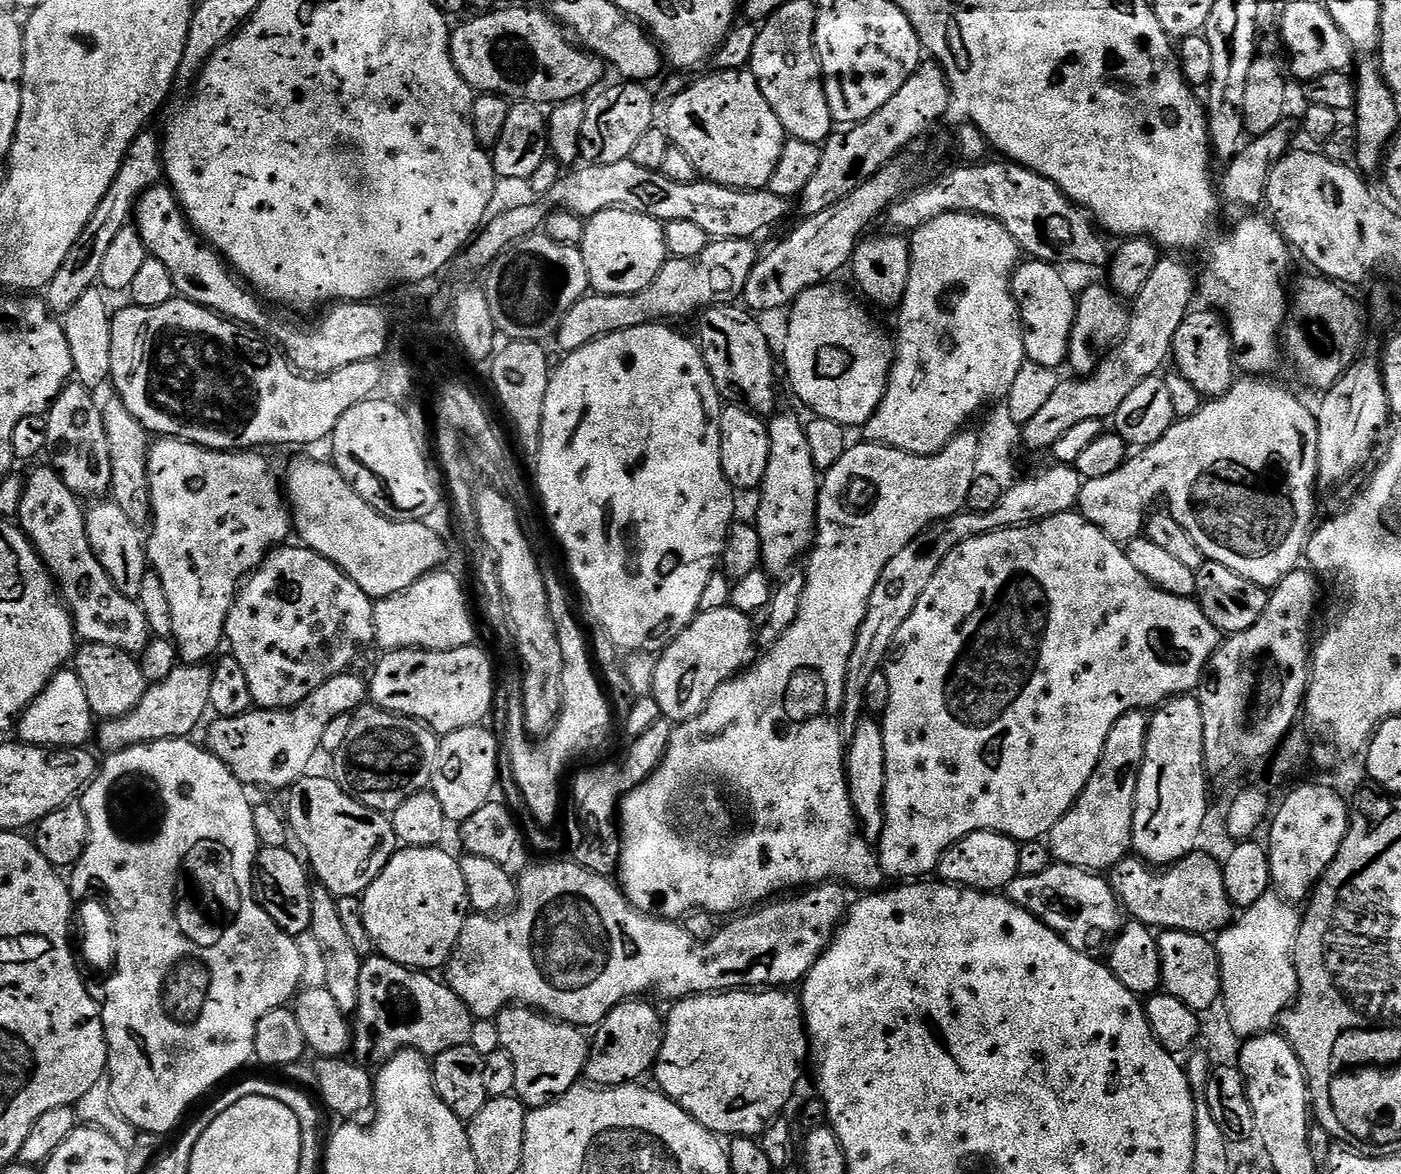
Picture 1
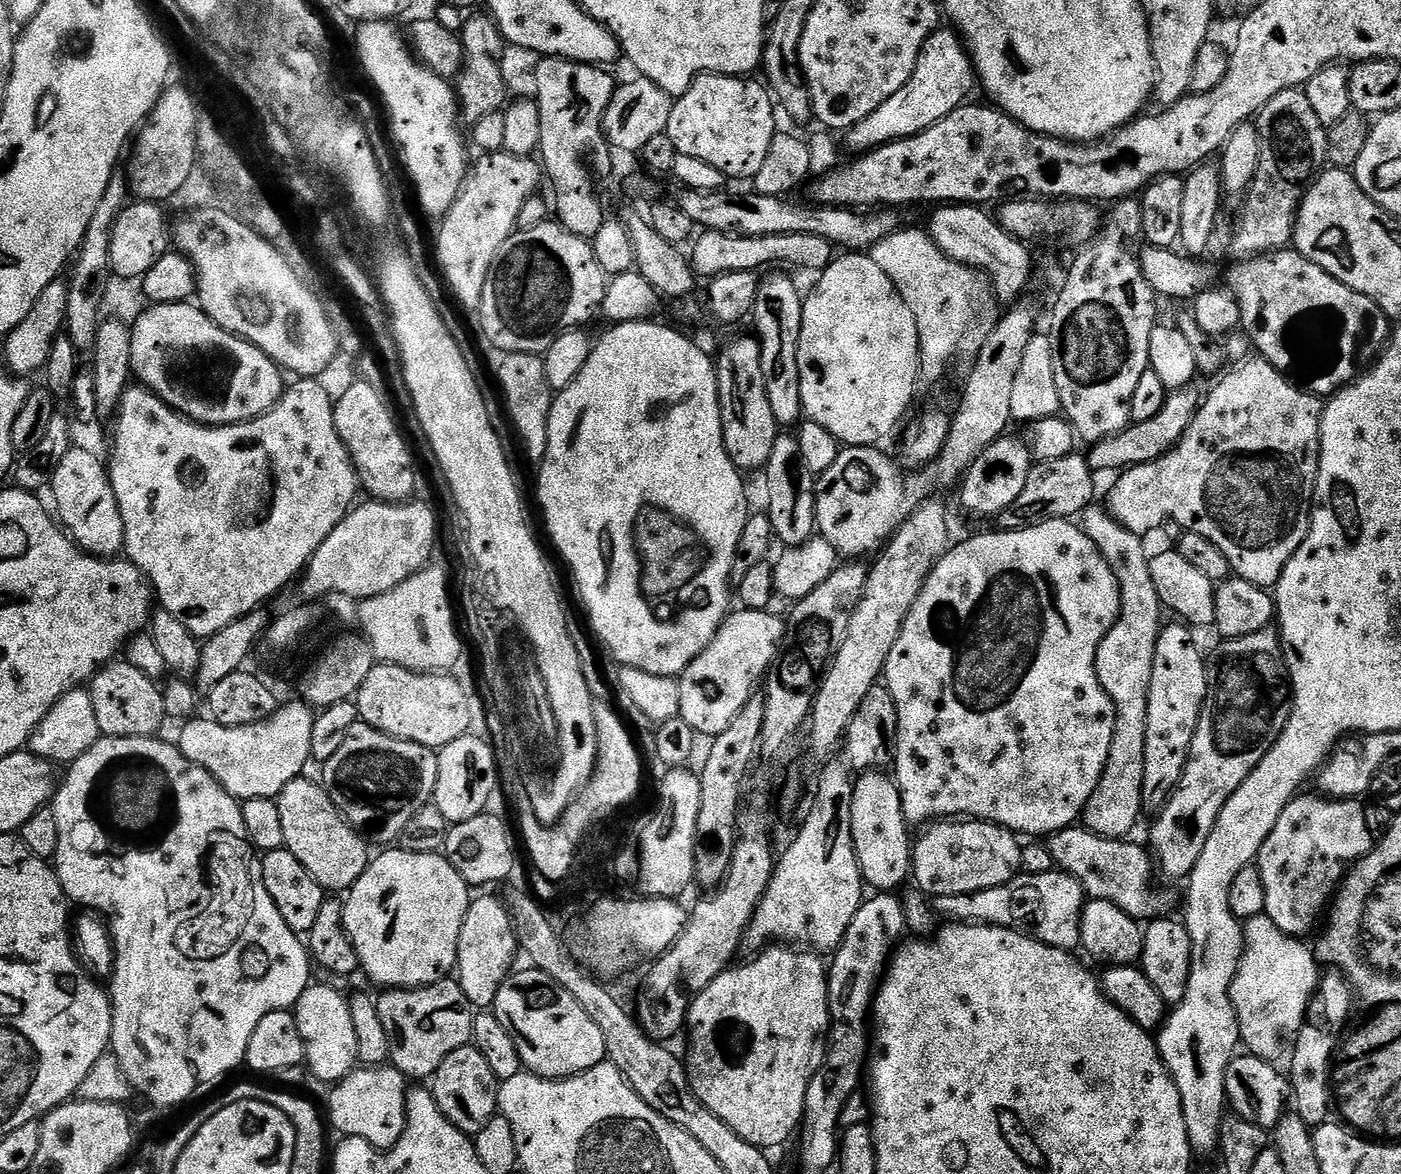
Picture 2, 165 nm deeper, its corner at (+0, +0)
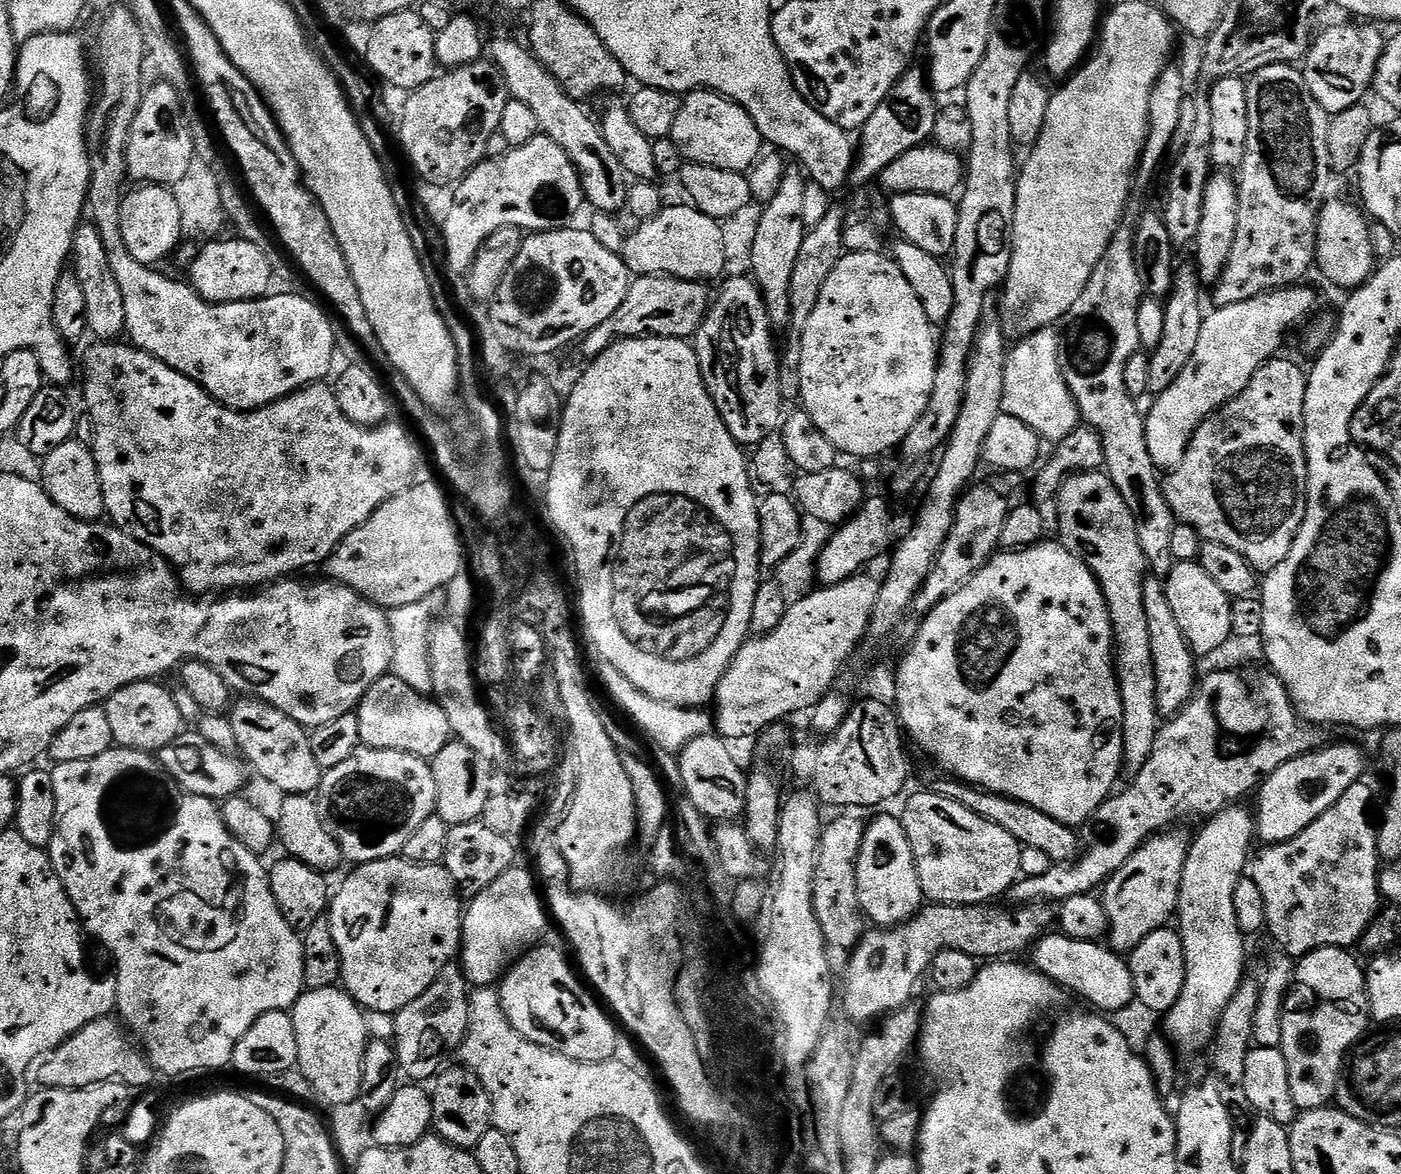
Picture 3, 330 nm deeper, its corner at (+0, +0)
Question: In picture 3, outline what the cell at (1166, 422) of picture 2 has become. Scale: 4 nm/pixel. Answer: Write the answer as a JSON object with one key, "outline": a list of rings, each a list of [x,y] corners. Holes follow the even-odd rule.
{"outline":[[[1306,284],[1292,285],[1291,288],[1279,288],[1265,295],[1258,295],[1246,302],[1234,303],[1228,307],[1217,307],[1205,317],[1202,332],[1198,336],[1194,357],[1186,364],[1178,378],[1166,391],[1159,393],[1151,410],[1147,411],[1144,421],[1147,449],[1157,469],[1169,472],[1177,468],[1185,457],[1189,443],[1202,421],[1207,420],[1219,408],[1223,408],[1250,382],[1263,364],[1268,363],[1279,352],[1284,336],[1296,325],[1303,325],[1314,313],[1318,304],[1317,294]]]}

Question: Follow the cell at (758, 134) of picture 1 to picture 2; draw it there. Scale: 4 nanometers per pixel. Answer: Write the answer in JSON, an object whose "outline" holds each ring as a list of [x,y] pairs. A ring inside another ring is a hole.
{"outline":[[[698,76],[690,90],[672,106],[667,134],[677,153],[710,162],[710,166],[722,170],[726,178],[755,178],[778,131],[773,97],[761,81],[760,84],[756,78]]]}

